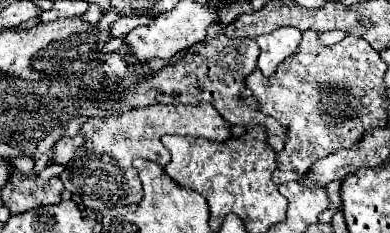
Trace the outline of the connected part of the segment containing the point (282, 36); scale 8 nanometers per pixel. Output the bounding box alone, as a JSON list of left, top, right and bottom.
[255,26,301,76]

